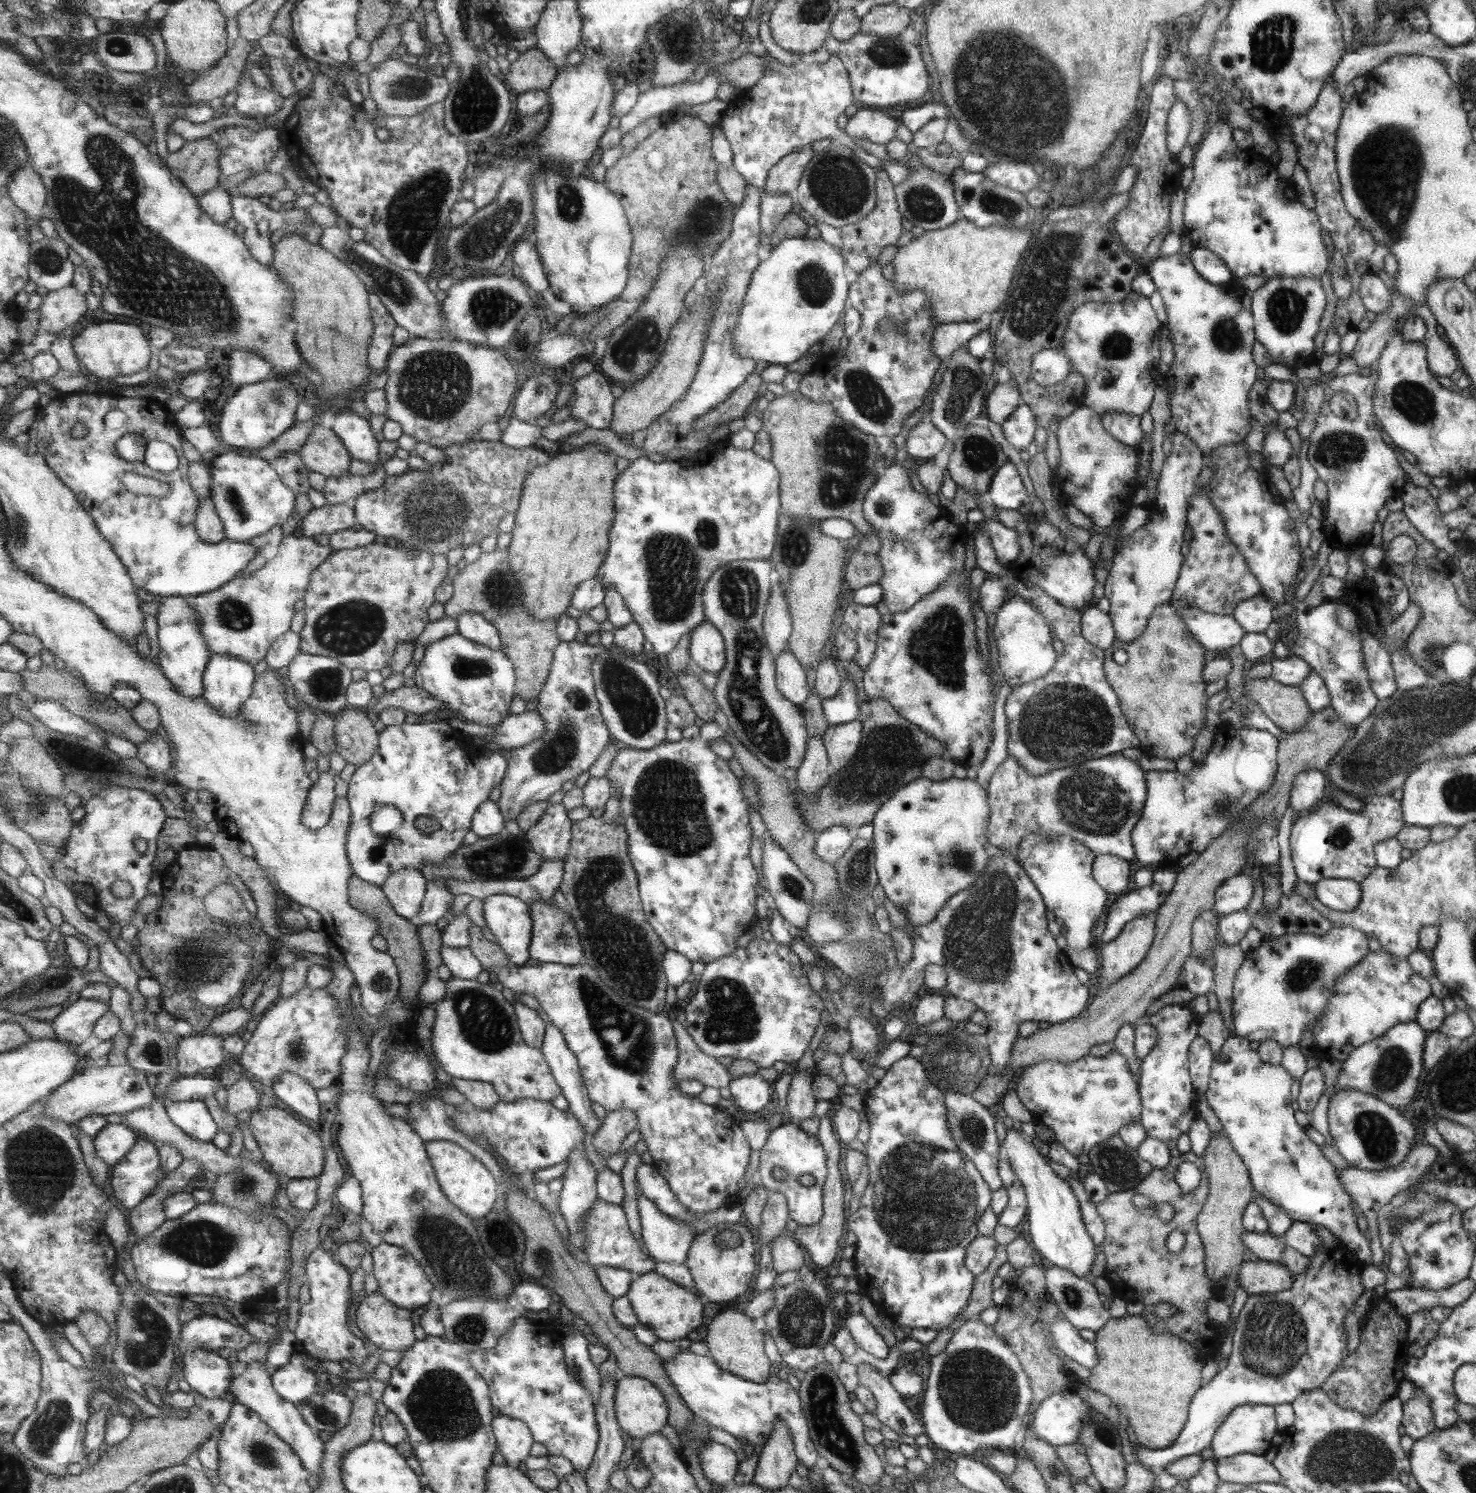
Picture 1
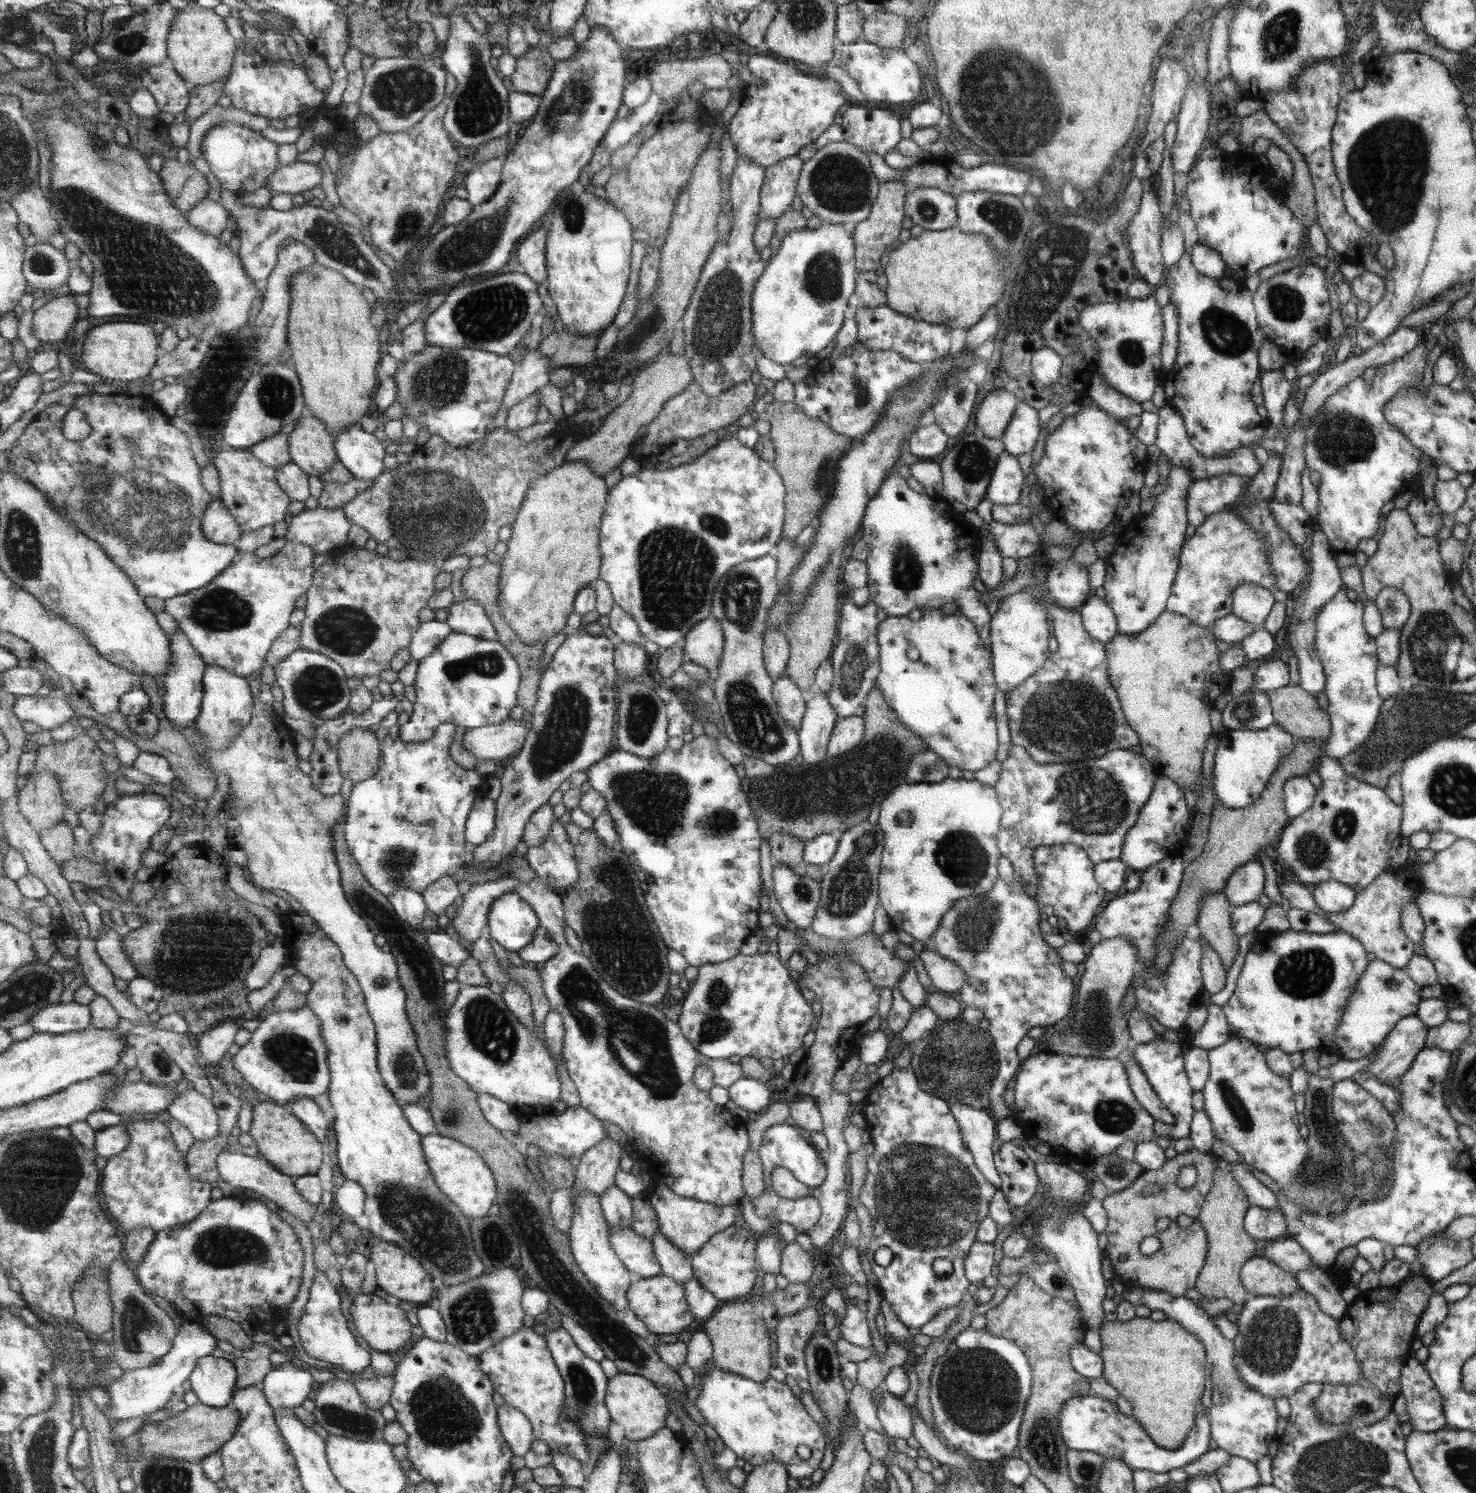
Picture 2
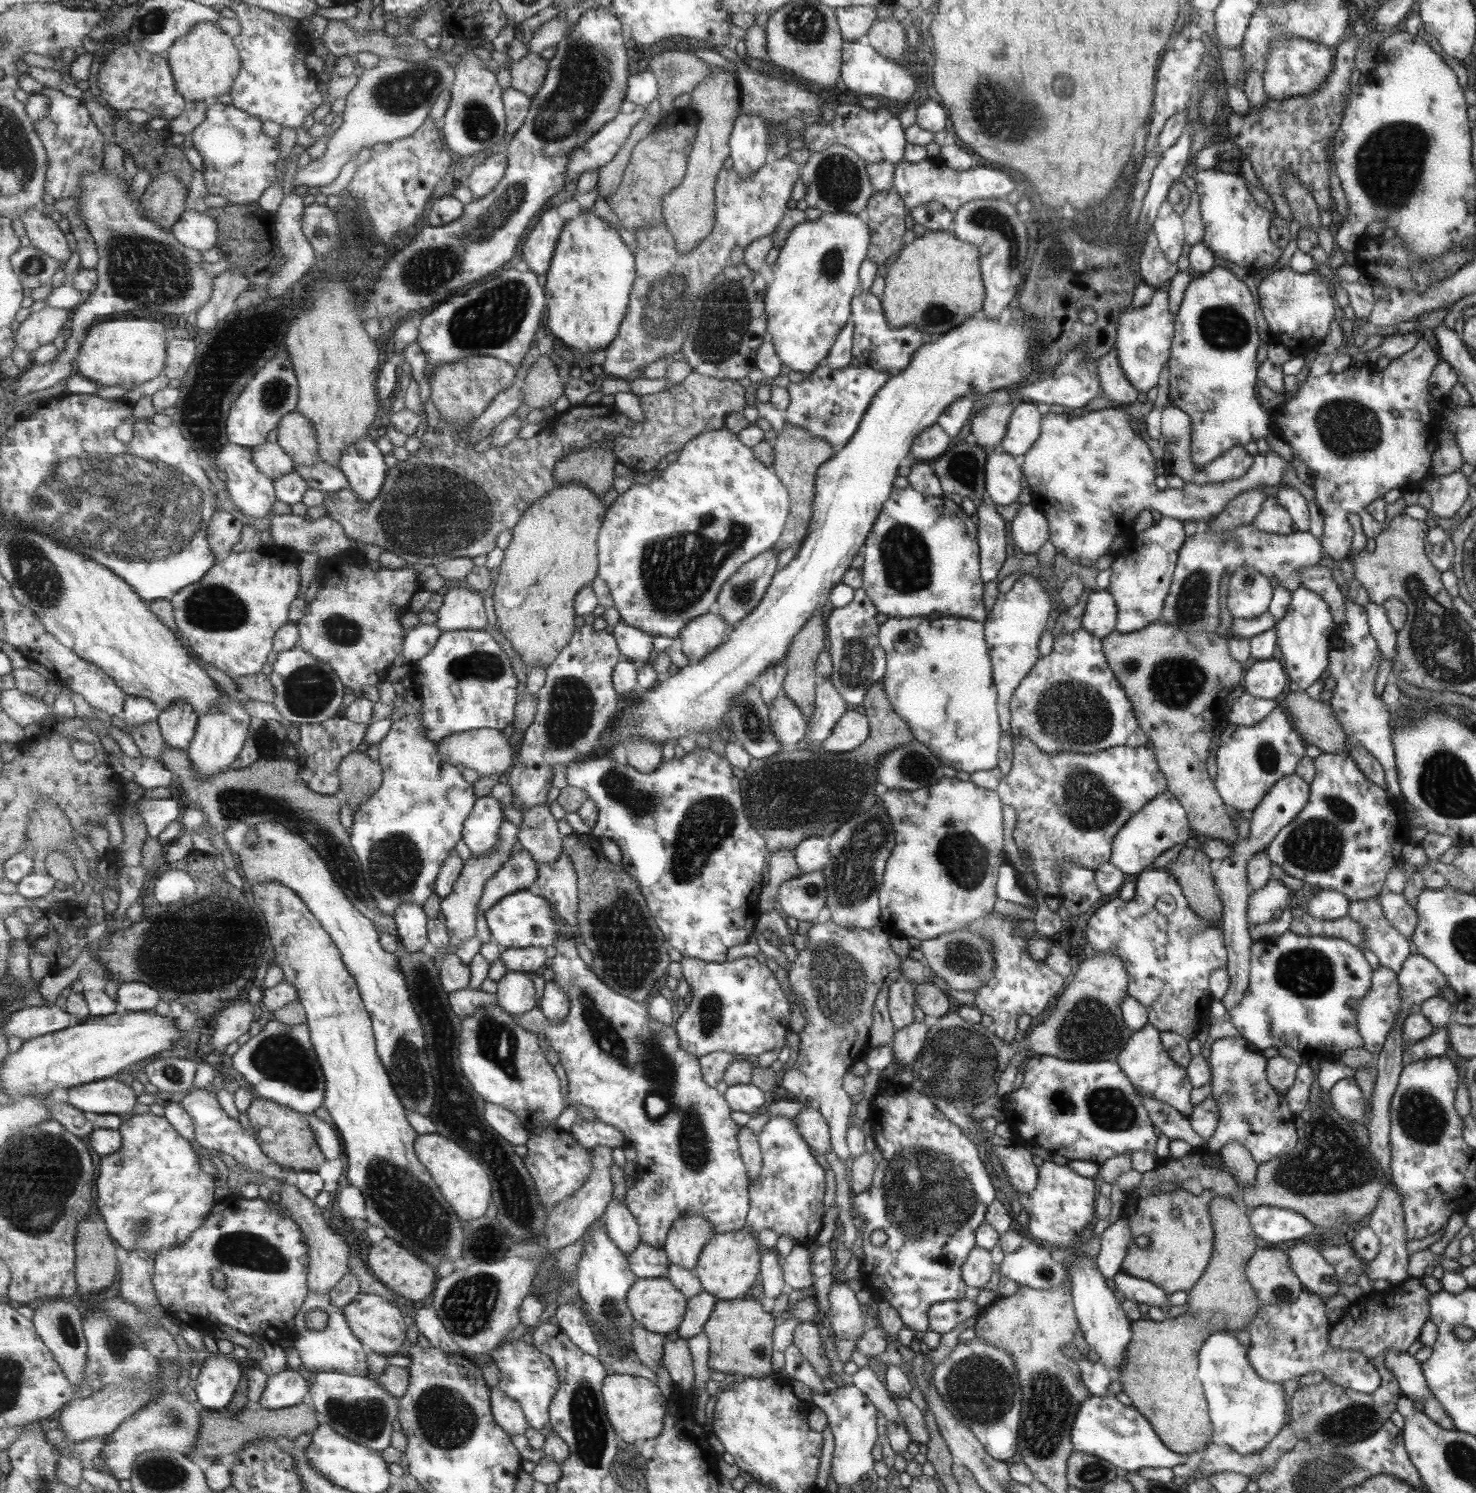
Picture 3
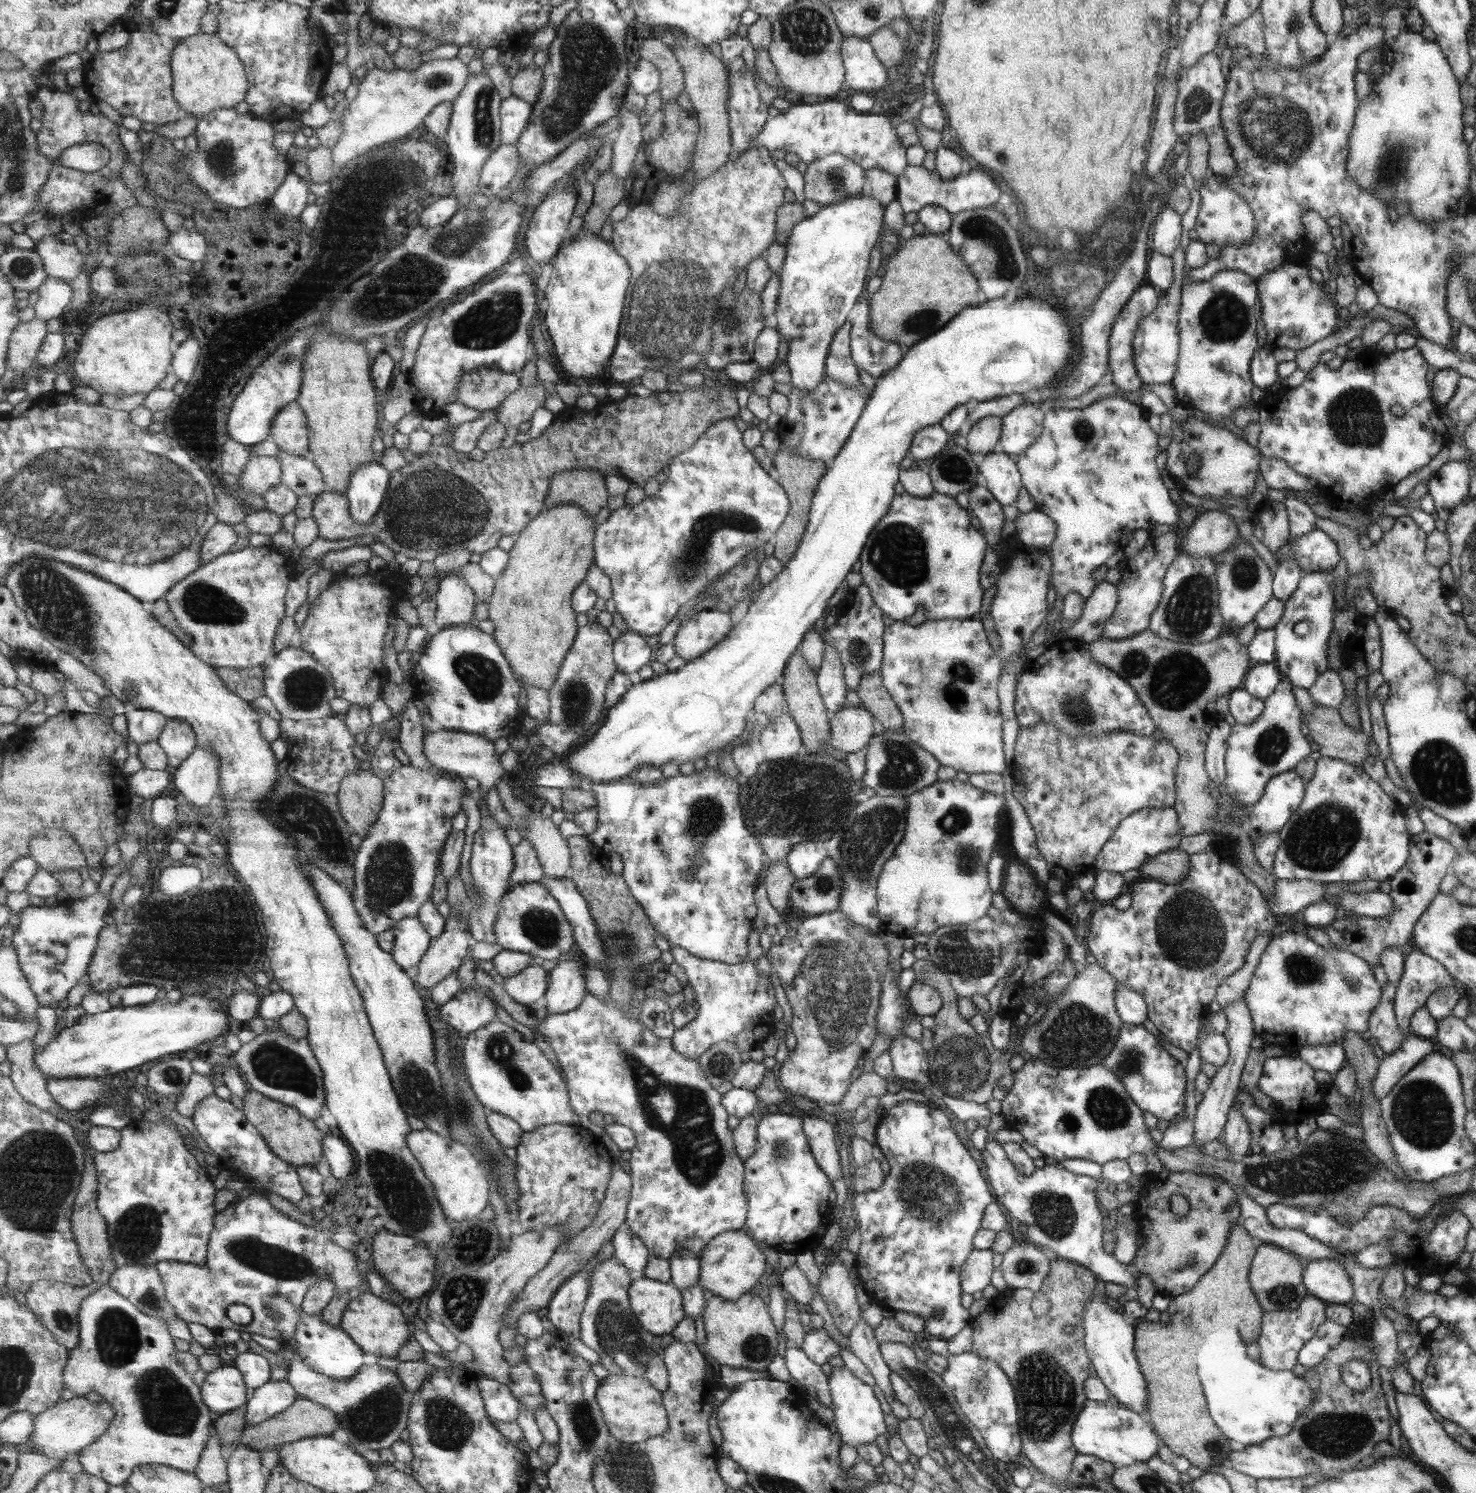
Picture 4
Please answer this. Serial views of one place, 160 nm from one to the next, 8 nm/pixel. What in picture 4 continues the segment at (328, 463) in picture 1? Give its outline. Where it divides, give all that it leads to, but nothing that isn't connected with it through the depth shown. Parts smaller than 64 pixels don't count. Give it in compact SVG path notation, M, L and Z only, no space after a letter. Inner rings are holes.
M295 401L282 408L274 422L271 440L291 456L312 457L308 418L302 404Z

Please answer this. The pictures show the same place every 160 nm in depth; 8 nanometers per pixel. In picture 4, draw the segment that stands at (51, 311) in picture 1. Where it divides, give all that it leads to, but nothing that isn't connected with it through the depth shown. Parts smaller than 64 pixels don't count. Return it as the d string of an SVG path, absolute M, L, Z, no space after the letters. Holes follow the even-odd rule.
M33 318L31 321L20 322L10 338L8 368L16 370L18 374L29 370L38 360L43 340L48 334L46 320Z

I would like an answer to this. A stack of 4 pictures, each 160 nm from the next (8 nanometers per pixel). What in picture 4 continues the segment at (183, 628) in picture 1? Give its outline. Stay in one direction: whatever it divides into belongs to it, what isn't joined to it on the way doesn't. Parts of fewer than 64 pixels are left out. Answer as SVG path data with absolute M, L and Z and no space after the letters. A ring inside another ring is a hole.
M179 718L168 720L159 741L161 748L167 753L170 764L175 769L186 762L198 747L198 740L193 727Z

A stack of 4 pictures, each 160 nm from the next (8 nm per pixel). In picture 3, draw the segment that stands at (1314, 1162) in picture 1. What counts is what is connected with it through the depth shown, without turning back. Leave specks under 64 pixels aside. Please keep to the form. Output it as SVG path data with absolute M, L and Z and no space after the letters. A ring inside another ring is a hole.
M1240 1037L1215 1040L1209 1046L1208 1058L1212 1076L1210 1094L1216 1100L1219 1118L1214 1134L1206 1140L1207 1152L1218 1152L1227 1143L1239 1141L1251 1153L1258 1165L1290 1151L1296 1145L1295 1142L1298 1142L1297 1136L1295 1136L1295 1126L1293 1126L1293 1120L1296 1120L1296 1117L1289 1112L1284 1095L1280 1094L1280 1092L1275 1092L1270 1087L1270 1083L1266 1079L1266 1058L1261 1053L1251 1050L1250 1045Z

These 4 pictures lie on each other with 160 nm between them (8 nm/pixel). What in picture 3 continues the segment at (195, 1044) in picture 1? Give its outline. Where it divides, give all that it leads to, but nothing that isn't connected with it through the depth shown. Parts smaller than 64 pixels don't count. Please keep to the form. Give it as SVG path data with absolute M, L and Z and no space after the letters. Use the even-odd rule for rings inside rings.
M241 999L237 1004L233 1003L231 1008L223 1010L221 1016L217 1018L217 1024L210 1034L210 1046L213 1048L223 1048L248 1034L251 1030L251 1022L255 1022L261 1006L253 1005L247 1000Z

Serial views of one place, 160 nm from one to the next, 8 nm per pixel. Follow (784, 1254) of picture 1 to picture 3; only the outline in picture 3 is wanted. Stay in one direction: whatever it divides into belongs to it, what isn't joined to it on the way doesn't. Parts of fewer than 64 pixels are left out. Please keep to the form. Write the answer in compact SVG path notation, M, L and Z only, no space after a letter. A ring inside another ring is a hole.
M793 1245L790 1253L781 1262L784 1284L795 1290L811 1290L810 1253L807 1247Z

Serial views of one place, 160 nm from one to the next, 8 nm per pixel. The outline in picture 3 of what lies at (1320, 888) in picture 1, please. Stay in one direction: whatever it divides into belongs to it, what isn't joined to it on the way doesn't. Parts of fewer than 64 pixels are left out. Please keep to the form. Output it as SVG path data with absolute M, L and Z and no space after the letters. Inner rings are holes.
M1315 890L1307 902L1305 913L1316 919L1331 921L1345 917L1350 901L1335 890Z

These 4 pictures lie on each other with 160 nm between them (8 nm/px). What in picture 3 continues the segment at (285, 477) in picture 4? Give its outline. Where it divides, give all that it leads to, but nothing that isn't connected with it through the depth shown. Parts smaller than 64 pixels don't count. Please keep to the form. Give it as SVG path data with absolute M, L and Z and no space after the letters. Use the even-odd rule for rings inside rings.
M324 461L315 466L298 466L294 472L302 476L309 489L317 489L325 494L340 492L351 486L341 468L331 467Z

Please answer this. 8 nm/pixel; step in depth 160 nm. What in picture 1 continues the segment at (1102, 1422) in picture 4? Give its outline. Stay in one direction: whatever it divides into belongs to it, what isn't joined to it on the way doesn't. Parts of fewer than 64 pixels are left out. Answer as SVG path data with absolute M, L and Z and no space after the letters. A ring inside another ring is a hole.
M1336 1236L1333 1245L1327 1247L1322 1243L1322 1248L1317 1254L1310 1256L1310 1265L1307 1270L1295 1272L1293 1274L1294 1282L1292 1287L1281 1292L1275 1292L1273 1294L1259 1294L1259 1295L1248 1295L1246 1301L1239 1311L1236 1321L1234 1323L1234 1331L1232 1336L1232 1349L1225 1362L1220 1365L1219 1372L1215 1374L1207 1382L1203 1383L1202 1387L1199 1388L1193 1399L1190 1402L1189 1406L1189 1416L1186 1421L1186 1425L1182 1428L1182 1431L1179 1434L1178 1439L1174 1441L1174 1444L1171 1444L1168 1448L1161 1448L1159 1450L1149 1450L1145 1446L1135 1446L1133 1450L1133 1455L1135 1459L1140 1462L1146 1469L1150 1469L1155 1472L1163 1470L1168 1464L1176 1462L1179 1459L1186 1458L1190 1455L1199 1455L1204 1448L1210 1447L1211 1440L1213 1440L1215 1431L1218 1430L1219 1424L1223 1424L1225 1418L1229 1416L1231 1410L1237 1408L1237 1406L1243 1406L1243 1404L1263 1404L1267 1406L1275 1406L1277 1404L1289 1404L1291 1405L1298 1397L1308 1391L1311 1391L1315 1388L1321 1388L1322 1384L1326 1382L1326 1379L1331 1376L1331 1373L1335 1372L1340 1364L1343 1363L1344 1358L1347 1357L1347 1350L1345 1350L1345 1330L1343 1330L1343 1316L1347 1310L1351 1310L1351 1304L1355 1302L1355 1298L1361 1294L1361 1284L1359 1284L1359 1274L1364 1272L1366 1264L1362 1261L1359 1261L1355 1255L1351 1254L1345 1244L1343 1244ZM1065 1390L1039 1403L1031 1419L1035 1436L1057 1447L1077 1443L1083 1423L1089 1419L1089 1405L1074 1390Z

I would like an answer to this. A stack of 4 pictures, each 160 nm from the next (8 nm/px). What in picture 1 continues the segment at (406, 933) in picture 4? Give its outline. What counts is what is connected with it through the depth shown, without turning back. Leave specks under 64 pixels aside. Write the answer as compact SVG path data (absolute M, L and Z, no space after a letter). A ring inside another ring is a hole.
M404 868L390 876L382 889L395 911L406 920L414 922L421 913L428 881L421 870Z

